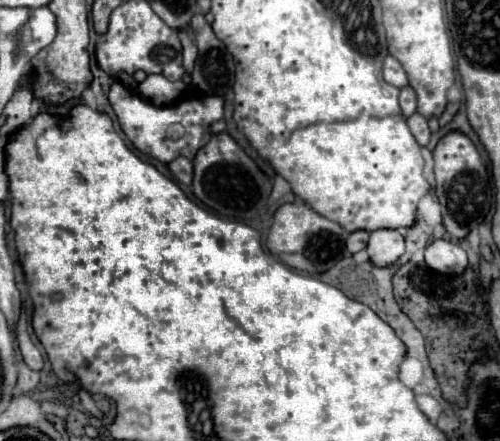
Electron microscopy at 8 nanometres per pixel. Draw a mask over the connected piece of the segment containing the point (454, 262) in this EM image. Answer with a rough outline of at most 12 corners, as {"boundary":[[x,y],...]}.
{"boundary":[[435,240],[425,264],[441,274],[461,274],[467,254],[453,242]]}

